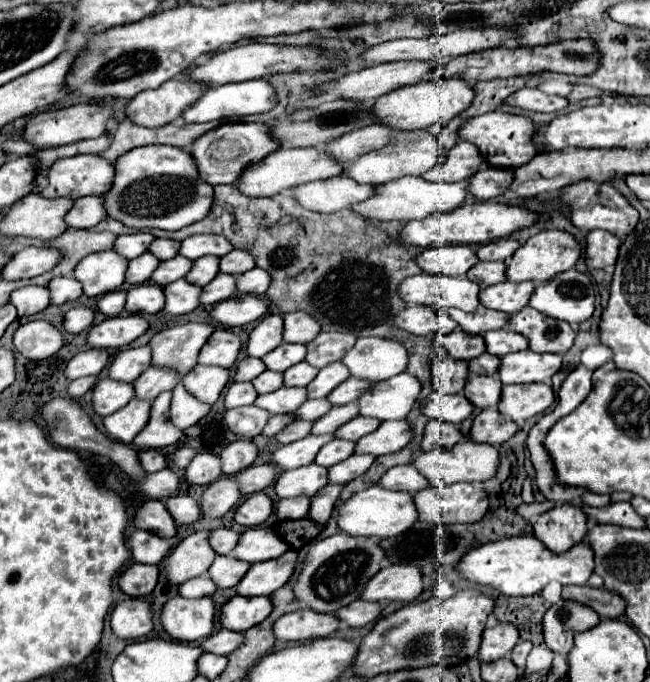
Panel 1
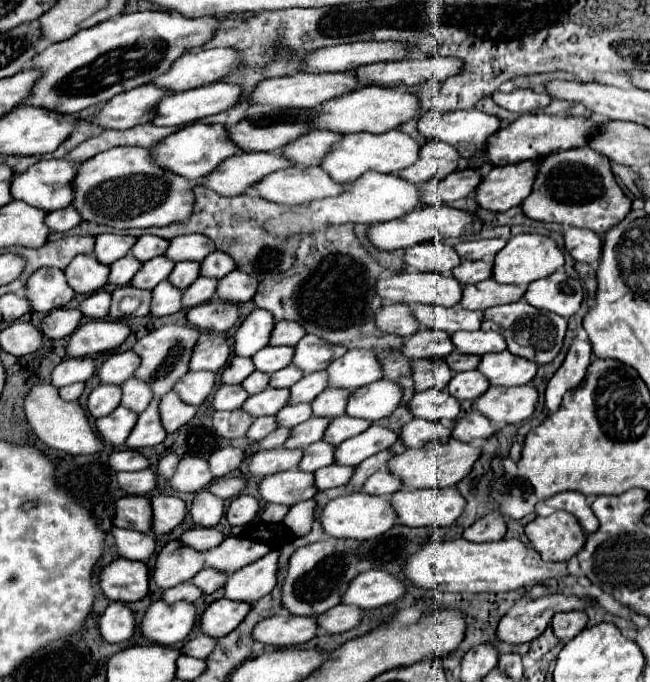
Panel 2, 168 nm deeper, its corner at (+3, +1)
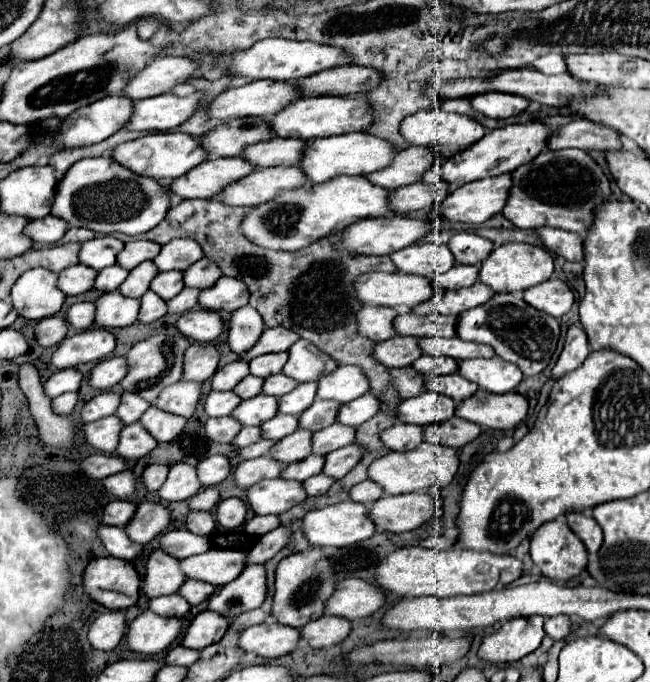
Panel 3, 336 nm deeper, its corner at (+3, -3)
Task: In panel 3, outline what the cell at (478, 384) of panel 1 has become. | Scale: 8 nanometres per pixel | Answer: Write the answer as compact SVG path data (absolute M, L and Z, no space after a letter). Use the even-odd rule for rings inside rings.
M456 372L456 374L450 374L450 376L428 376L426 388L428 388L428 390L434 390L434 392L438 392L438 394L450 396L450 398L454 398L456 402L466 400L470 394L474 394L474 392L478 390L478 386L476 386L474 382L466 380L466 378L460 376L458 372Z

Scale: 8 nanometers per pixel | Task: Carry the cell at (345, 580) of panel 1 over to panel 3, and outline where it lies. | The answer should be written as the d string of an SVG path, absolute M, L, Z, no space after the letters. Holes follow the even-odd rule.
M310 548L304 552L290 554L276 568L276 584L274 584L274 606L272 614L280 624L302 628L314 618L324 614L326 600L332 596L338 578L330 558L322 552L322 548Z

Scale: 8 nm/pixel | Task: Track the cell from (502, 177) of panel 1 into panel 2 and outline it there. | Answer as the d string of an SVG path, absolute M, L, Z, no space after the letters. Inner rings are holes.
M454 170L446 178L434 178L428 180L426 184L420 184L422 188L422 204L426 206L440 206L440 204L450 204L454 200L470 196L478 182L482 180L482 174L478 170Z

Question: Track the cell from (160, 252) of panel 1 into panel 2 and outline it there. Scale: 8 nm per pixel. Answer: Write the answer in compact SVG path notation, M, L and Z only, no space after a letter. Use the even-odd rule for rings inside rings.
M144 234L136 240L134 248L130 248L130 254L140 260L140 262L146 262L150 258L156 258L156 256L162 256L168 248L168 242L160 236L150 236L150 234Z

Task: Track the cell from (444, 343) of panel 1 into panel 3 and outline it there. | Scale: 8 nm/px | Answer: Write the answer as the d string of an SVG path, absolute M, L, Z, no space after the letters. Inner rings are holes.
M394 336L386 342L376 344L374 348L374 358L382 362L388 368L400 368L400 366L410 366L414 360L400 360L400 358L420 358L424 350L418 344L420 340L414 336Z

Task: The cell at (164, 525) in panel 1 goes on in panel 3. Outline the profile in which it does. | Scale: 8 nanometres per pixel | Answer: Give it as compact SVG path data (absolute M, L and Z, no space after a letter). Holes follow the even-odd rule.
M114 500L106 506L102 520L108 526L126 526L132 520L134 512L136 512L136 504L124 502L124 500Z

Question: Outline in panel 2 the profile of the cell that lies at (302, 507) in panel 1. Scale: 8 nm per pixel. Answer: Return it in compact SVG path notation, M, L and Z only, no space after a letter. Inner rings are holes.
M268 504L268 506L264 508L264 512L260 514L260 520L270 522L270 524L278 524L278 522L282 522L282 518L286 516L288 510L290 510L290 508L286 508L286 506L282 506L282 504Z

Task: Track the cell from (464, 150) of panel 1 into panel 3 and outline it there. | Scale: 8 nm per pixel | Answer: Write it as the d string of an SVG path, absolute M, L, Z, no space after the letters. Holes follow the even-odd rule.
M410 146L396 154L396 160L392 162L392 166L388 166L376 174L370 174L366 178L372 180L374 184L382 184L384 188L396 190L396 188L420 182L424 178L426 170L434 166L434 162L442 164L444 160L426 146Z

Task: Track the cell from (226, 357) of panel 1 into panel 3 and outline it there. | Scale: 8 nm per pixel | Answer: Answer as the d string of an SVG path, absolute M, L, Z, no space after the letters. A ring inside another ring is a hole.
M190 344L184 354L184 376L182 380L204 382L214 376L220 362L220 354L212 344Z

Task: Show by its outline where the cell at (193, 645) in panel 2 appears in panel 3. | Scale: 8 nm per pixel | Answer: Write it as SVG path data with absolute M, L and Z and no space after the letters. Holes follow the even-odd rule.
M176 646L168 652L166 656L166 664L178 664L178 666L190 666L194 664L194 660L198 660L198 650L186 648L186 646Z

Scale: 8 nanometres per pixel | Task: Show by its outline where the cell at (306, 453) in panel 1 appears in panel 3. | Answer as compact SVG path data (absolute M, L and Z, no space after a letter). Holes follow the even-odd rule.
M262 456L262 458L252 458L252 460L242 460L236 470L234 470L234 476L236 476L236 484L240 488L250 488L254 486L258 480L264 480L264 478L278 478L282 474L286 464L278 462L278 460L272 460L270 456Z

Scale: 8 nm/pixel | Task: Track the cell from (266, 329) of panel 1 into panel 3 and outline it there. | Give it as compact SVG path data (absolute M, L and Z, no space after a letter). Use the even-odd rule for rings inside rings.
M244 306L236 310L230 318L228 344L232 352L236 352L238 356L244 356L258 342L262 332L264 332L262 316L252 306Z

